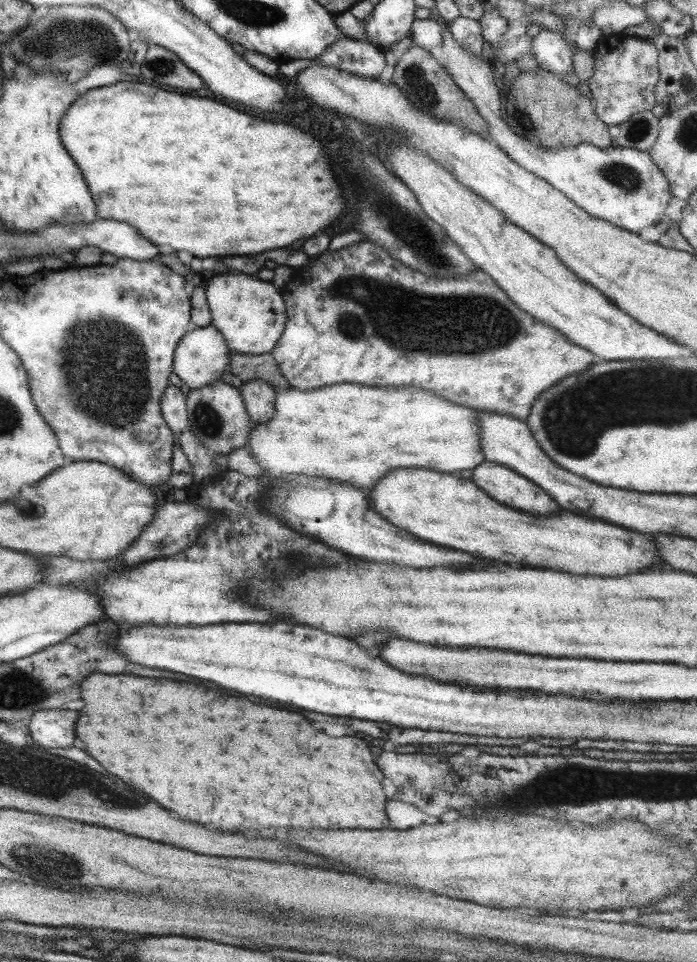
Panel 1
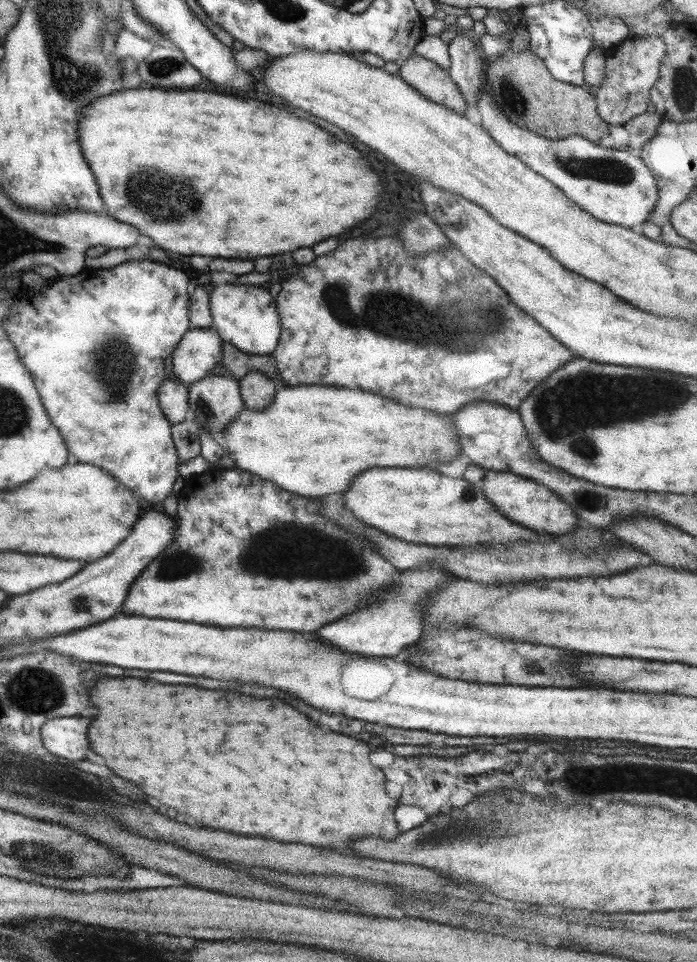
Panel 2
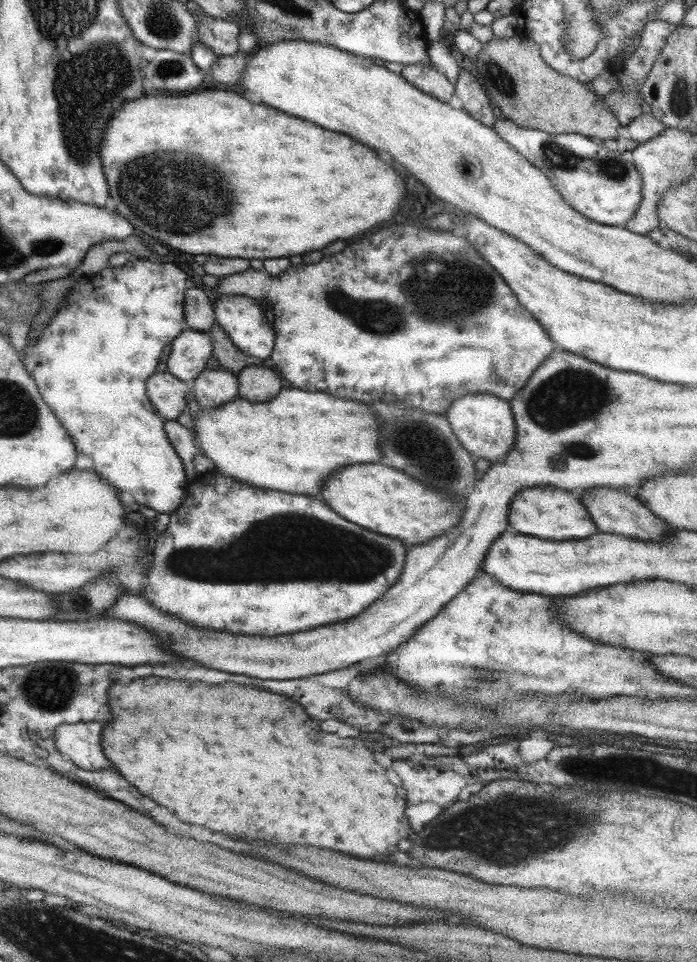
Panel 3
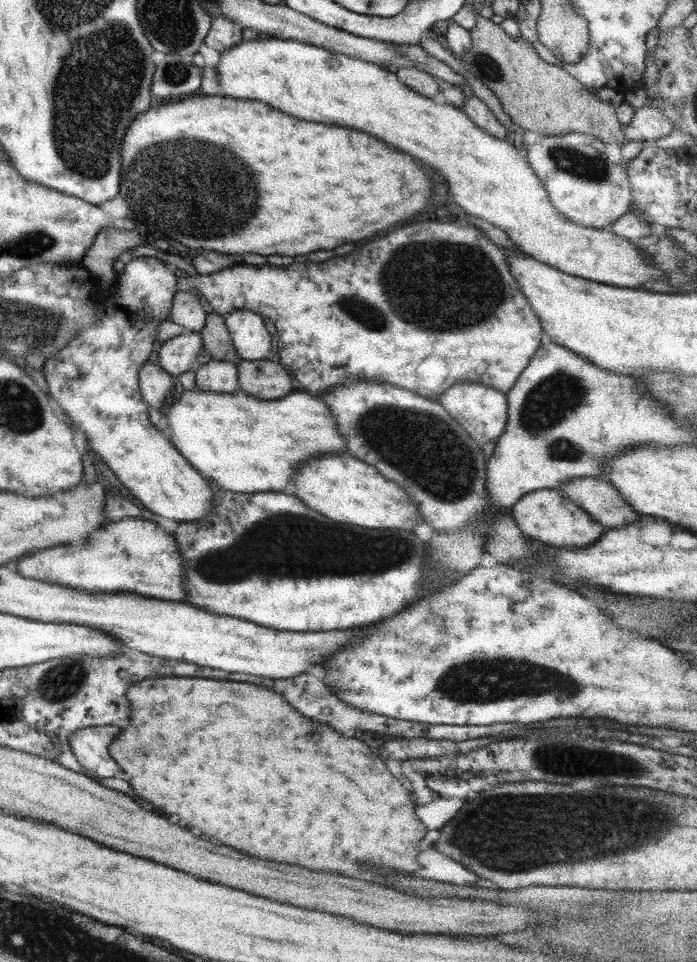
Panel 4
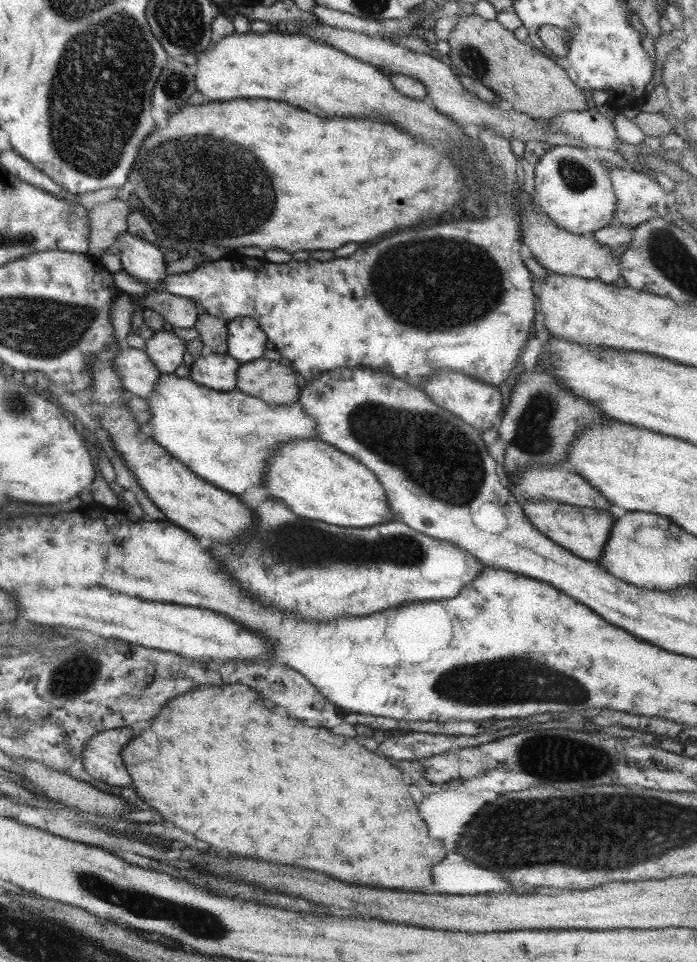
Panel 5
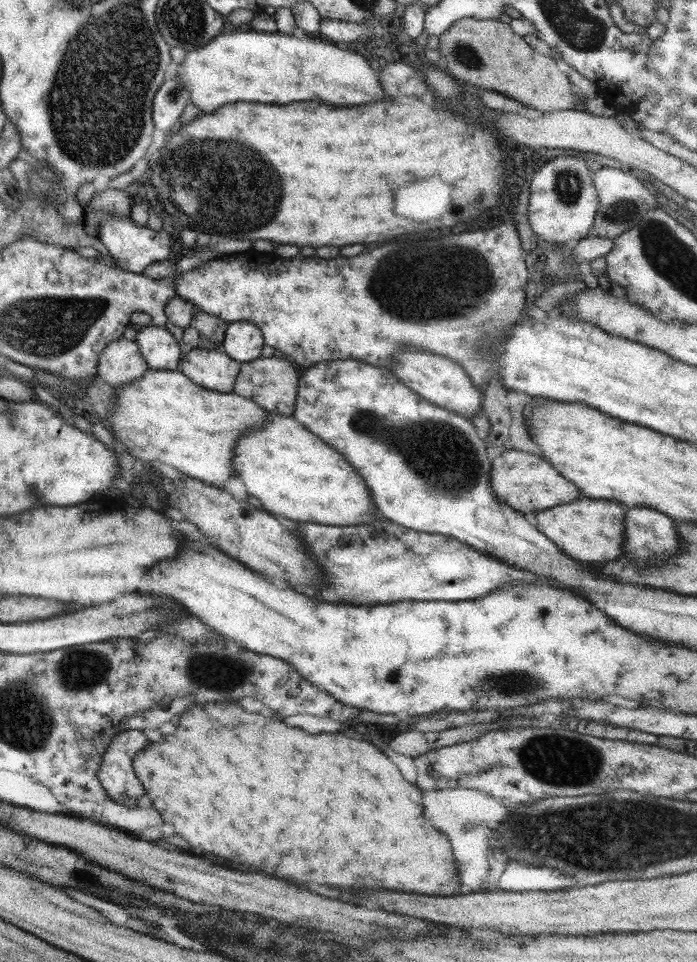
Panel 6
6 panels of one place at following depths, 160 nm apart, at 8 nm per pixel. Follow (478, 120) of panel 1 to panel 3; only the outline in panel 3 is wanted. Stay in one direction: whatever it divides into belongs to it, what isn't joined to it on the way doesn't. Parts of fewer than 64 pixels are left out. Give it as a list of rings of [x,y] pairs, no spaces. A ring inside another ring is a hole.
[[[430,64],[405,65],[399,74],[417,90],[441,102],[449,102],[454,94],[453,83]]]

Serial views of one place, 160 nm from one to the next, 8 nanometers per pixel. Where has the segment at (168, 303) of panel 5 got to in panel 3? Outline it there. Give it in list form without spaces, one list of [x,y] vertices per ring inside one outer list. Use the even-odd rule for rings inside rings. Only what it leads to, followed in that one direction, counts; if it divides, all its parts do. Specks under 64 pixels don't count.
[[[200,287],[187,289],[184,292],[183,304],[185,328],[205,332],[213,326],[212,304]]]

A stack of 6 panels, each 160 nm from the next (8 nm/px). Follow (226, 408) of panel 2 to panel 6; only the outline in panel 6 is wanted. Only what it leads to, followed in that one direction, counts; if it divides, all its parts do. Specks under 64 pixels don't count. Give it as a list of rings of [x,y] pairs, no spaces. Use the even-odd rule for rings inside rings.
[[[202,347],[191,349],[184,358],[179,362],[179,371],[187,378],[190,378],[197,386],[203,387],[205,390],[219,391],[220,393],[231,393],[237,376],[240,362],[231,360],[221,350],[207,350]]]

